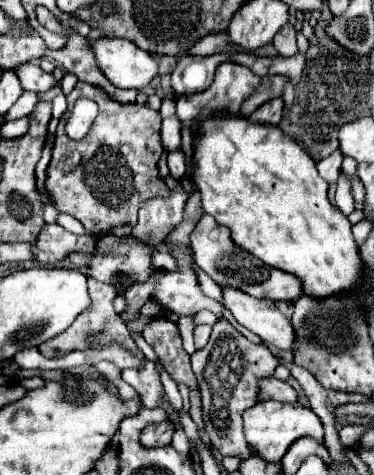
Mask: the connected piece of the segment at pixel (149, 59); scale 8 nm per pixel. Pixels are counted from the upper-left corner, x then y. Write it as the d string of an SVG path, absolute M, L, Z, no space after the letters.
M99 38L91 42L99 68L117 88L145 88L157 76L155 58L125 38Z

